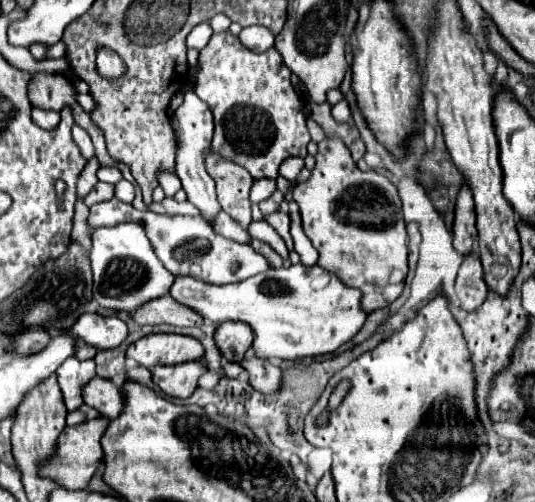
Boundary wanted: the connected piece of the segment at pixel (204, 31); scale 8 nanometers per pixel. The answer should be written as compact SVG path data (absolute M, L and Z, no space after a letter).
M200 22L200 24L194 26L192 32L188 34L186 44L188 44L188 48L198 48L198 50L202 50L202 48L208 44L210 36L212 36L210 24L208 24L208 22Z

